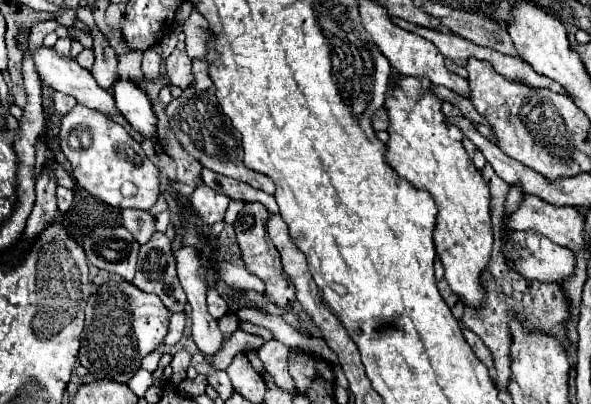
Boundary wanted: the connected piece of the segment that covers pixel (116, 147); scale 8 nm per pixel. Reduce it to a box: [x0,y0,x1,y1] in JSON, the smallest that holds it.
[59,104,159,210]

